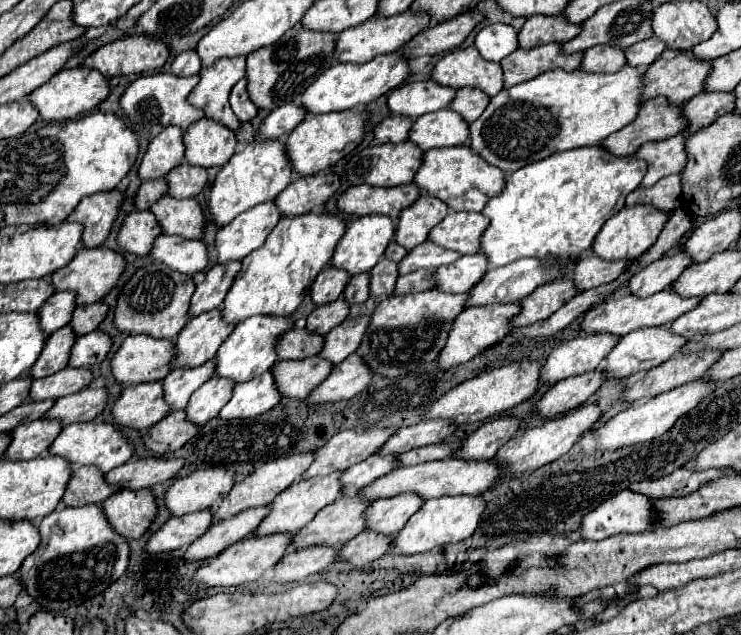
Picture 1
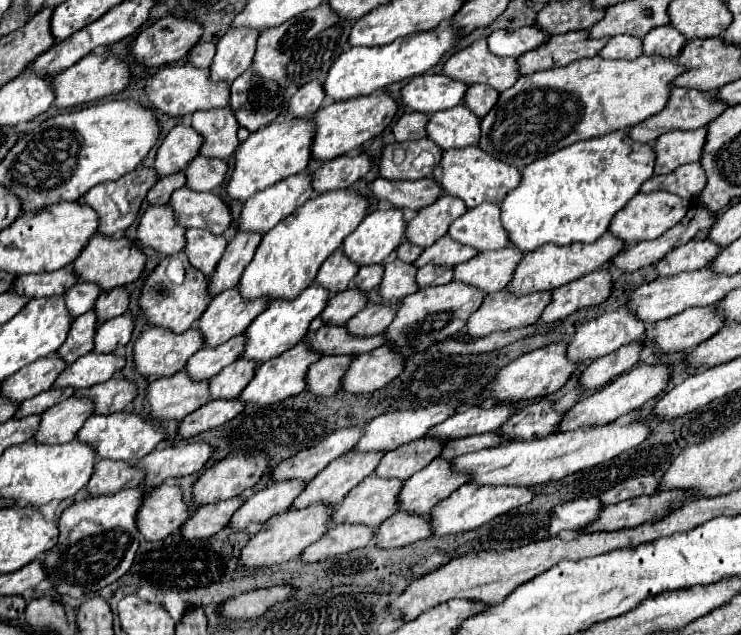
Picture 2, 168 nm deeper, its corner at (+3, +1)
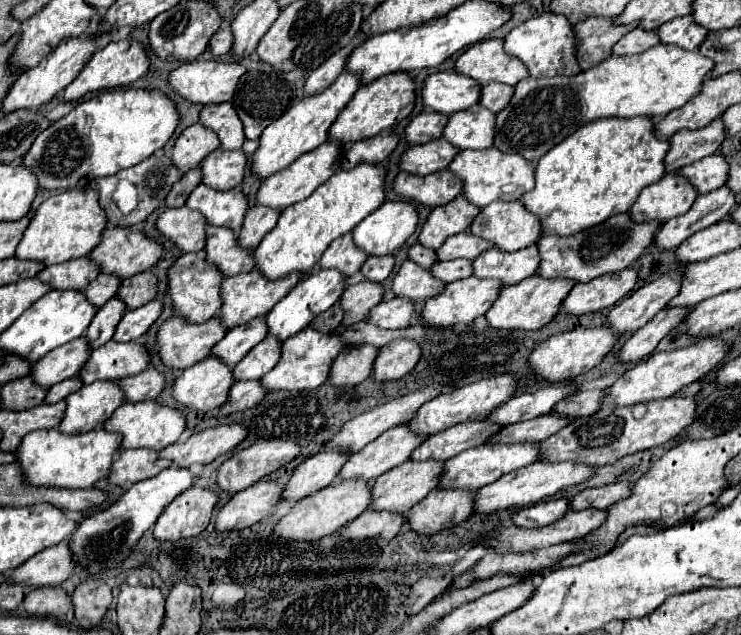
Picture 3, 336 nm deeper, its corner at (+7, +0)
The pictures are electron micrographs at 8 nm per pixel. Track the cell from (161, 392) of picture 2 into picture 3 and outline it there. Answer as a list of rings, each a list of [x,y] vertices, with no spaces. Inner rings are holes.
[[[208,357],[188,367],[174,383],[174,399],[196,411],[222,407],[234,385],[232,369],[218,357]]]

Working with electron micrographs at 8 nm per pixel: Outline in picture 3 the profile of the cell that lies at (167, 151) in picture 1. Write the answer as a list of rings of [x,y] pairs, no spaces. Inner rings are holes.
[[[200,123],[188,127],[182,131],[182,135],[176,139],[176,145],[172,149],[172,161],[176,167],[186,173],[202,163],[202,159],[220,147],[218,135],[208,131],[208,127],[202,127]]]

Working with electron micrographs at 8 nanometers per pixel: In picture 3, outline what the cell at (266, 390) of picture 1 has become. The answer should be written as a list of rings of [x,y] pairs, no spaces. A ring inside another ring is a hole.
[[[312,327],[302,329],[298,335],[292,335],[290,339],[284,341],[282,345],[282,357],[278,361],[278,365],[266,373],[260,381],[268,391],[278,391],[278,389],[286,389],[286,391],[308,391],[308,389],[316,389],[322,383],[326,383],[328,375],[330,375],[330,367],[332,361],[338,357],[338,353],[344,349],[346,345],[340,343],[338,335],[334,333],[320,333]]]

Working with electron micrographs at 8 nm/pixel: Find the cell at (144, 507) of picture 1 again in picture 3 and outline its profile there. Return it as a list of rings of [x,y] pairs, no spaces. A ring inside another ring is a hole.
[[[198,485],[190,487],[162,511],[154,525],[156,539],[178,541],[184,537],[196,537],[208,527],[218,501],[220,495],[216,491]]]

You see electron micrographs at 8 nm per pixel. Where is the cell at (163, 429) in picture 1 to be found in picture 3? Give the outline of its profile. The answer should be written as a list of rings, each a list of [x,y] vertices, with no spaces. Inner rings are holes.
[[[238,381],[234,383],[228,401],[220,407],[216,415],[230,415],[236,411],[244,411],[250,407],[256,407],[264,399],[266,391],[262,391],[260,381]]]

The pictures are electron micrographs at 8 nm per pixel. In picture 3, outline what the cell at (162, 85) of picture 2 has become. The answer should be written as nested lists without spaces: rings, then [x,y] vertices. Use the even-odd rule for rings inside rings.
[[[198,59],[198,61],[184,63],[176,71],[172,71],[170,85],[174,87],[176,93],[180,93],[184,99],[188,99],[192,103],[202,103],[202,105],[224,103],[224,101],[232,99],[238,79],[244,73],[246,73],[246,67],[240,63],[234,63],[230,59]]]

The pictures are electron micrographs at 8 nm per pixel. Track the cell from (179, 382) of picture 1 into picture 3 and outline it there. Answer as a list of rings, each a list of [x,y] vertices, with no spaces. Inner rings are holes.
[[[262,315],[258,319],[252,319],[250,323],[244,323],[242,327],[234,327],[234,331],[228,331],[226,337],[212,349],[212,355],[234,367],[264,337],[266,337],[266,317]]]

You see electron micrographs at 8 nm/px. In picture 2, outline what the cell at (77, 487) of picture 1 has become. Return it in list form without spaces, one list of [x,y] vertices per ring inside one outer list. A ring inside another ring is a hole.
[[[98,460],[94,464],[94,474],[86,484],[90,496],[106,496],[116,494],[118,490],[128,490],[140,486],[144,480],[144,472],[128,462],[112,462]]]

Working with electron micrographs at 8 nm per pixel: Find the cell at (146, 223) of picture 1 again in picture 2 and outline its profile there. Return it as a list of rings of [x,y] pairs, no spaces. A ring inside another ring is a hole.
[[[148,206],[140,216],[136,240],[140,246],[162,254],[176,254],[184,248],[184,228],[176,224],[174,214],[166,206]]]

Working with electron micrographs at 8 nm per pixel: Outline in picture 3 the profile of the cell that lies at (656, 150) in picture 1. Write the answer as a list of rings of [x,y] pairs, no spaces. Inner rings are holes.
[[[720,119],[712,121],[704,129],[682,129],[678,131],[670,143],[670,151],[666,155],[666,173],[676,171],[680,167],[686,167],[702,157],[714,155],[724,139],[724,123]]]

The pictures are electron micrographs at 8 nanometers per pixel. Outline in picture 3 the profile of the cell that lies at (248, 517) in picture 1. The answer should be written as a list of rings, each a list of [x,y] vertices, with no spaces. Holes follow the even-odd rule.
[[[322,449],[320,453],[306,457],[302,465],[294,471],[292,479],[286,485],[284,499],[300,501],[306,495],[316,493],[322,487],[328,487],[336,477],[342,465],[346,463],[348,453],[338,449]]]

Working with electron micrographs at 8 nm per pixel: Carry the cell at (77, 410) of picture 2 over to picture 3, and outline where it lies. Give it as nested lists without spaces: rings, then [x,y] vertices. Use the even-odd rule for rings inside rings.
[[[98,381],[84,385],[80,391],[66,397],[66,417],[58,425],[62,433],[86,433],[96,429],[122,405],[126,403],[120,381]]]

